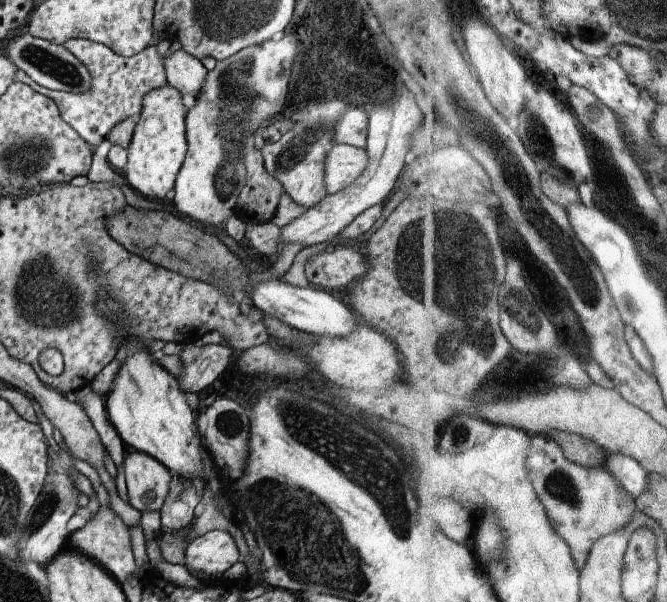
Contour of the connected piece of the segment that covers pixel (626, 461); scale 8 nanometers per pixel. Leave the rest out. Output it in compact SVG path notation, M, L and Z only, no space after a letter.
M610 452L606 466L638 498L648 488L651 472L637 458L624 453Z

